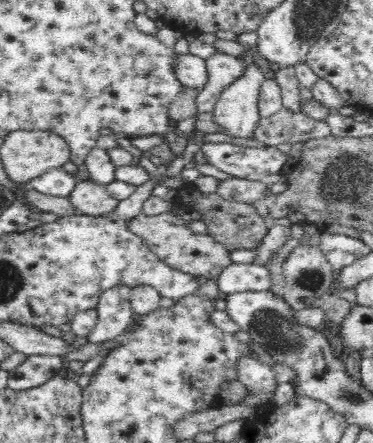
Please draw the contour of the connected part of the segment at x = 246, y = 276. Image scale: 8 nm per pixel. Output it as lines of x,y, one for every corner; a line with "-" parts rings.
256,262
231,264
216,280
221,296
242,291
268,291
272,287
270,270

